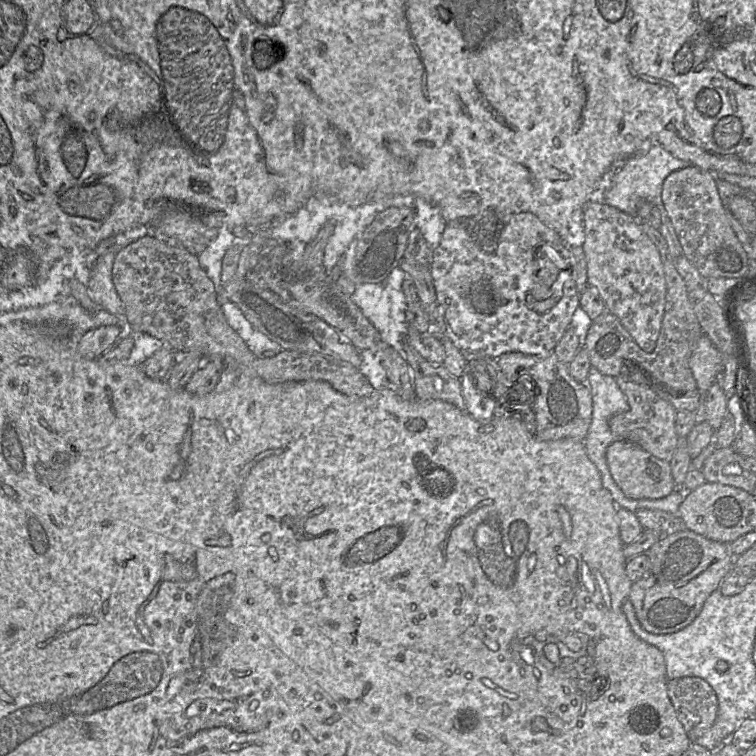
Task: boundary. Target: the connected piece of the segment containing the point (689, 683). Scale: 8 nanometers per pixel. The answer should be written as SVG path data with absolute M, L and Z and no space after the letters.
M686 676L668 680L667 692L690 742L695 742L717 717L715 691L703 678Z

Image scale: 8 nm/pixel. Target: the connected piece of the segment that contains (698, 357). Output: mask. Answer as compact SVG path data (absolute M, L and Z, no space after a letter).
M702 334L689 358L689 368L700 394L705 394L715 382L720 363L721 352Z

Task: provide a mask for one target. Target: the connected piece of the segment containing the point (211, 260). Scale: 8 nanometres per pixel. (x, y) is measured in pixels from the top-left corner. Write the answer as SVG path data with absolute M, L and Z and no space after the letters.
M220 226L216 238L204 251L198 254L199 263L213 282L217 295L219 295L221 288L223 257L232 245L233 240L233 234L225 226Z

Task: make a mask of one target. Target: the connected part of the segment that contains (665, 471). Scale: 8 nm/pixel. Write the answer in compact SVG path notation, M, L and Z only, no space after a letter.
M616 440L606 450L606 462L611 476L622 492L631 499L661 499L675 490L670 462L661 460L639 445Z

